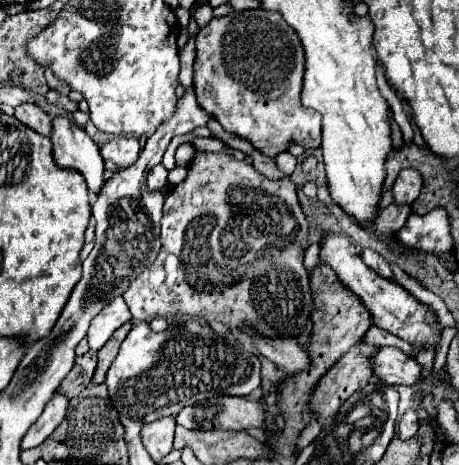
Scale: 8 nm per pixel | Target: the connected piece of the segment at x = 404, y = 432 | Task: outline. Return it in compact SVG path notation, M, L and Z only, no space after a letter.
M406 409L398 423L398 437L400 439L410 439L418 431L418 411L416 409Z

